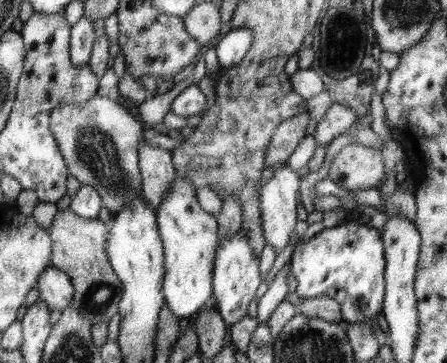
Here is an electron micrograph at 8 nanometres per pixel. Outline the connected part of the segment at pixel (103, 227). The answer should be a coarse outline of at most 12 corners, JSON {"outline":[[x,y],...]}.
{"outline":[[58,211],[52,268],[93,325],[119,311],[109,223]]}

